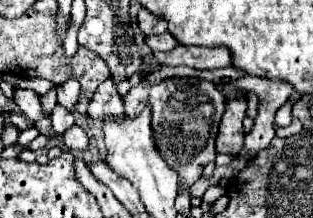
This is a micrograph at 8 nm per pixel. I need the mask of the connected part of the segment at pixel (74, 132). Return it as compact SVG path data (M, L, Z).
M74 124L64 134L64 144L66 144L66 150L70 150L70 152L86 152L88 150L88 134L80 126Z

